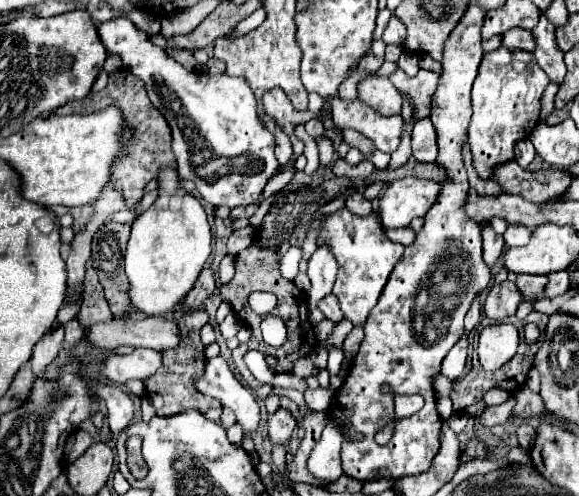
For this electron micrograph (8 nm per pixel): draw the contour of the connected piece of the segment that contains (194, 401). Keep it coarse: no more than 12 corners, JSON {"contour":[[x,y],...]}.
{"contour":[[201,309],[177,319],[181,345],[143,381],[159,417],[221,407],[193,381],[203,375]]}

